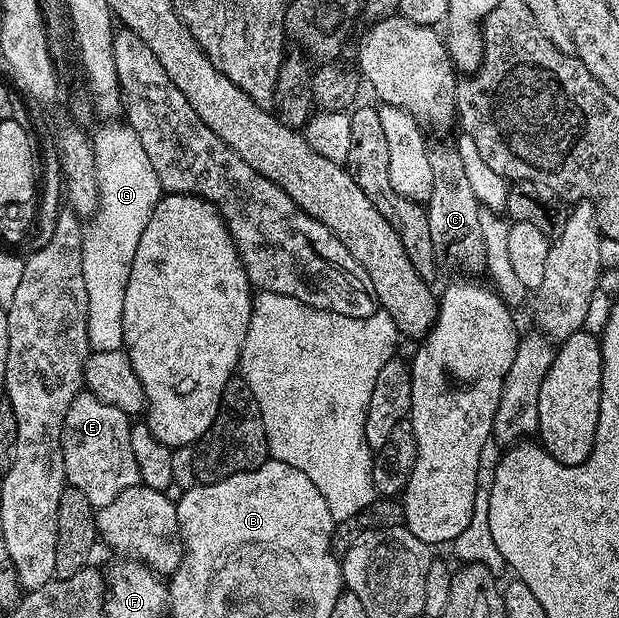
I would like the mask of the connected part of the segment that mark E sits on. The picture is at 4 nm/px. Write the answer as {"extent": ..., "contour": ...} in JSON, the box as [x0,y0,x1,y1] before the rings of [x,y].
{"extent":[60,391,140,510],"contour":[[[87,391],[80,392],[66,411],[60,436],[64,476],[67,484],[78,487],[90,499],[95,510],[114,503],[124,489],[140,484],[138,463],[134,463],[134,451],[130,451],[132,427],[129,414],[102,403],[102,399]]]}

